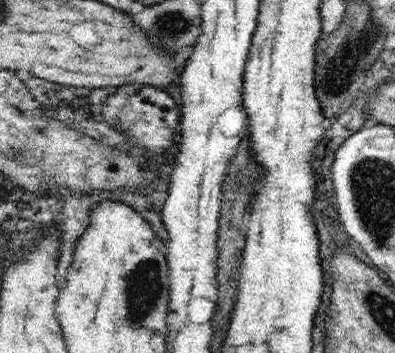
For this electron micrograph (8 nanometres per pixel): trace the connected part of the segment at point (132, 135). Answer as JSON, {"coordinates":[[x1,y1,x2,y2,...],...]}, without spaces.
{"coordinates":[[124,85,117,87,101,105,106,124,125,133,138,147,146,147,160,155,172,147,173,137,180,129,180,106,165,89,150,85]]}

